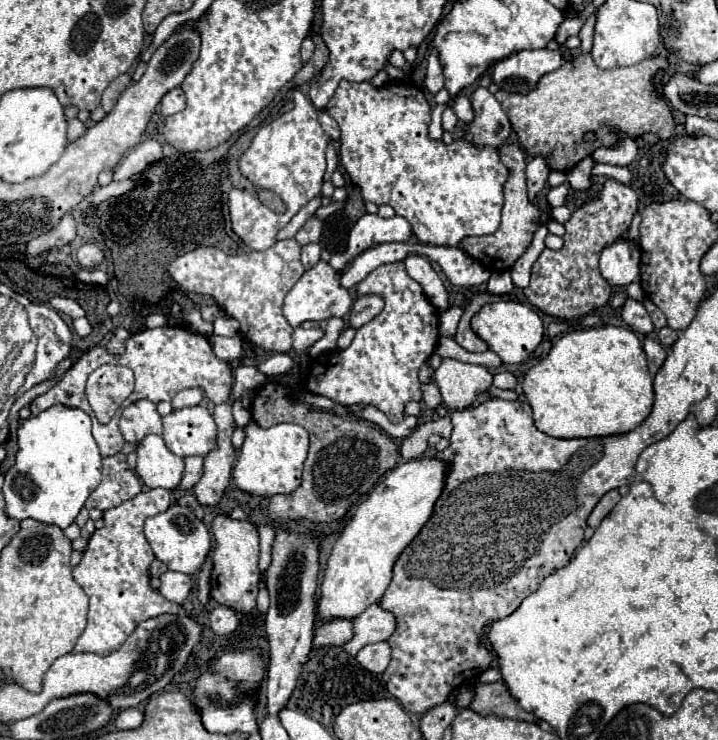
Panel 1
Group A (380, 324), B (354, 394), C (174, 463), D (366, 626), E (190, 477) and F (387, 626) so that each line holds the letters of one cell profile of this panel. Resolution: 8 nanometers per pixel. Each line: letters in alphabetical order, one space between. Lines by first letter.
A B
C
D F
E

